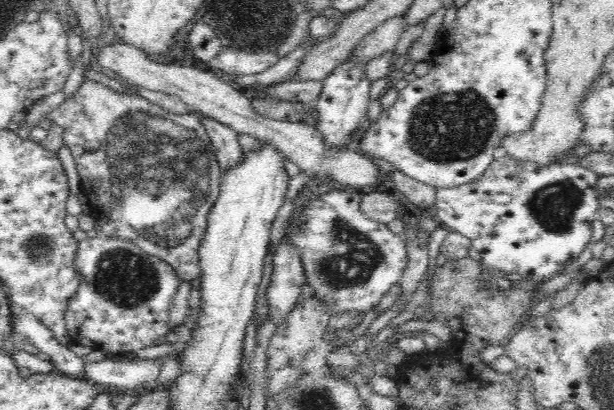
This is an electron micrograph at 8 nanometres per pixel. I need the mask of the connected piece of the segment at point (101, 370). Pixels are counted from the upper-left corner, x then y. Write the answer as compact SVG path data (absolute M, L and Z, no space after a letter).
M164 347L159 358L134 361L113 361L110 358L99 362L85 360L85 378L104 384L112 391L133 392L151 387L167 359L168 350Z

